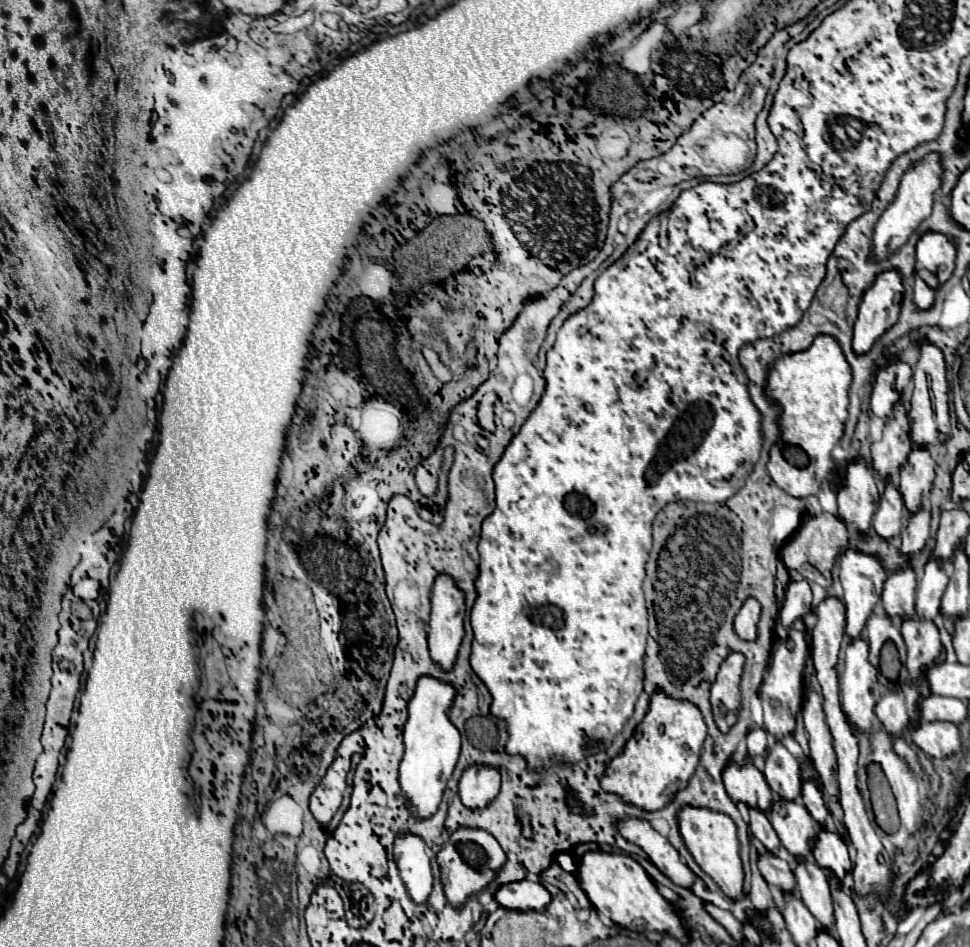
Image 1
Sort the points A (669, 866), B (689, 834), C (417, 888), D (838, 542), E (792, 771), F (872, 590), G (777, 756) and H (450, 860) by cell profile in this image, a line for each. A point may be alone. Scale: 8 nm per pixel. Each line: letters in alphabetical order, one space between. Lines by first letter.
A
B
C
D
E G
F
H

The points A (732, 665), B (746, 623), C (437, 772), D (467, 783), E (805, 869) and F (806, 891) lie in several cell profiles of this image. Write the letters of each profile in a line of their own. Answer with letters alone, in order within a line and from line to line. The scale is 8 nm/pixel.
A
B
C
D
E F

